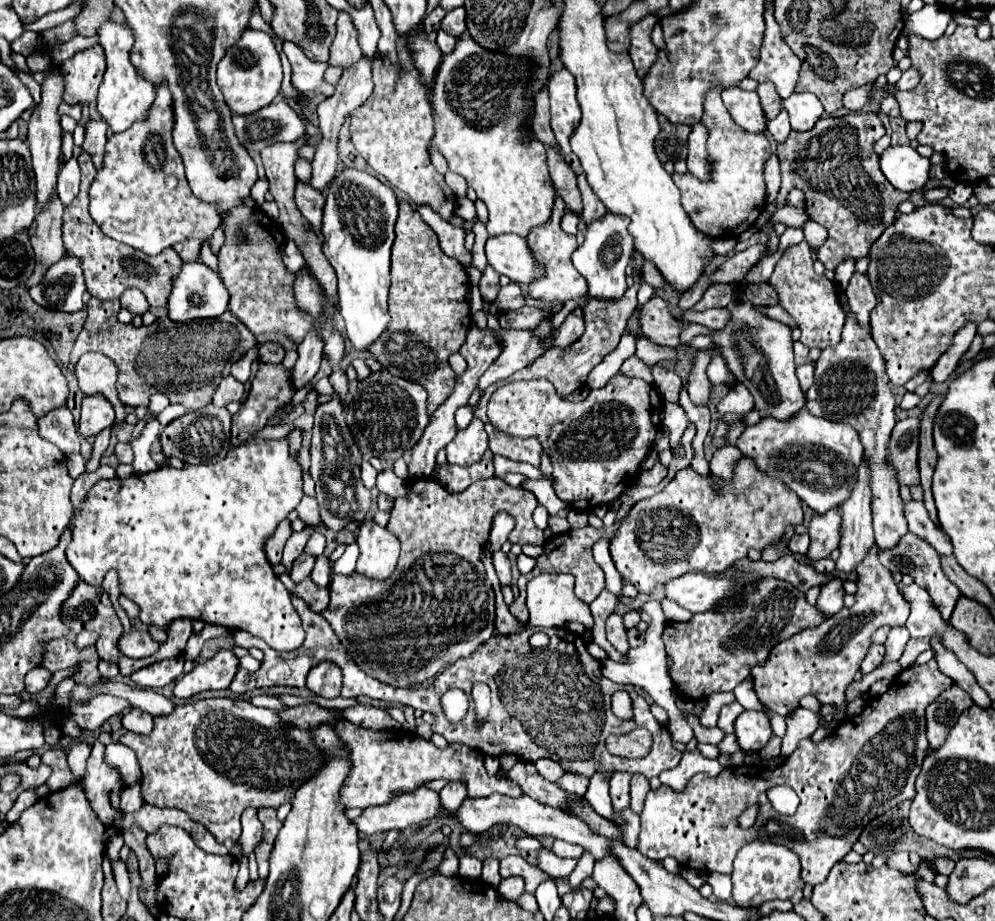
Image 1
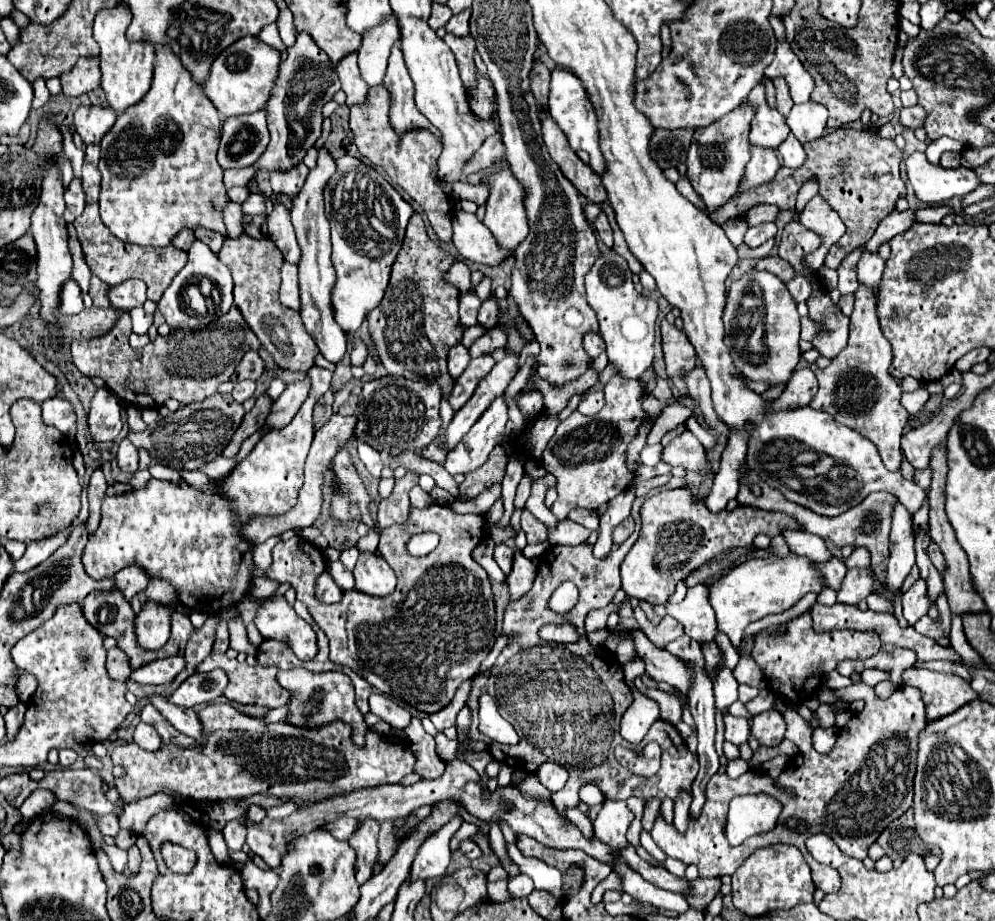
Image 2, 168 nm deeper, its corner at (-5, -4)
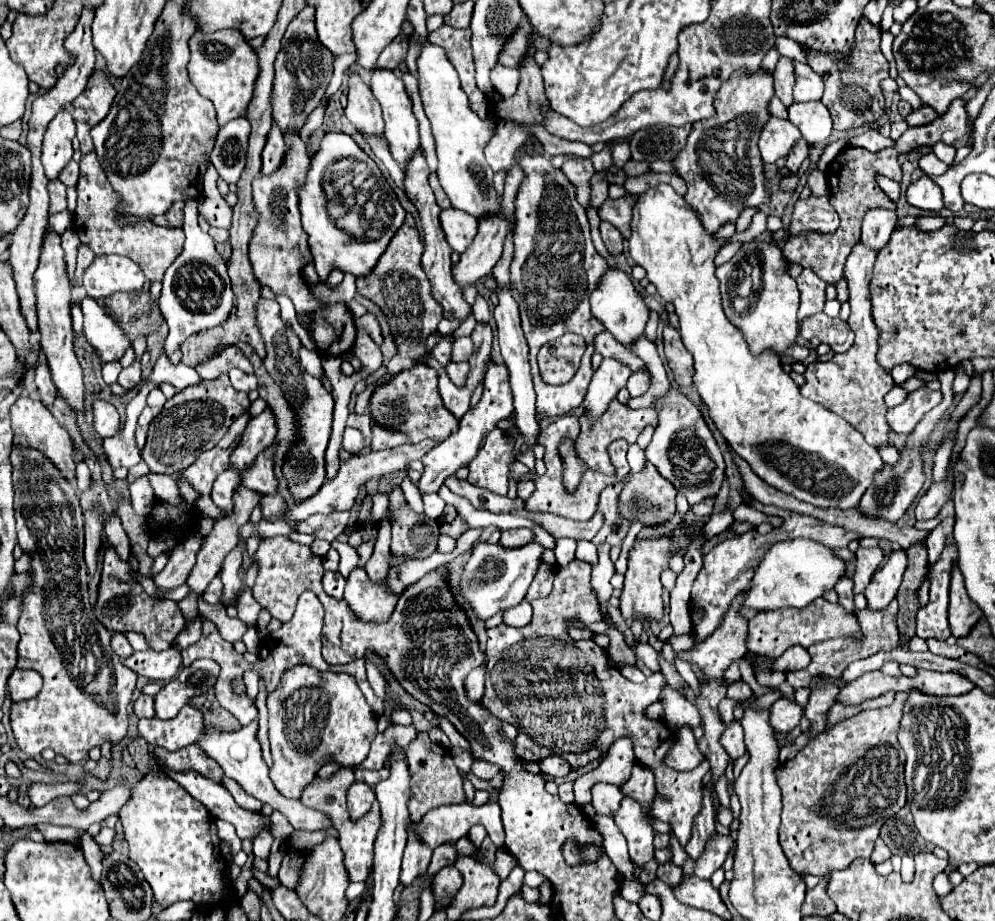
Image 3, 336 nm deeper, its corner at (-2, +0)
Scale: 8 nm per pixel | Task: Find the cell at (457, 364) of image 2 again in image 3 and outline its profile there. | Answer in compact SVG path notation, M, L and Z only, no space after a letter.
M441 340L435 348L433 348L433 358L445 368L451 362L451 342L449 340Z

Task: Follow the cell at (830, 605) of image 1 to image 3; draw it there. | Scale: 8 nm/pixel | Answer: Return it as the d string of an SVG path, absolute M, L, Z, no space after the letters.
M879 546L875 548L857 548L855 552L857 556L857 562L855 562L855 574L853 574L853 592L855 594L861 594L867 584L871 582L871 576L875 574L875 570L879 568L879 562L883 560L883 550Z

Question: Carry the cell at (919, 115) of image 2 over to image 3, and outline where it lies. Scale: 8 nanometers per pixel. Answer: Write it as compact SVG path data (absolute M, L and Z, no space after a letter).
M921 106L919 110L913 110L907 118L905 118L905 122L909 124L909 126L921 126L921 124L929 124L931 120L935 120L937 118L937 112L933 110L933 108L929 108L929 106Z

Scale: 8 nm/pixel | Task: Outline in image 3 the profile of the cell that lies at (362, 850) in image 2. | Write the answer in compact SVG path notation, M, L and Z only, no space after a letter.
M353 782L351 790L347 792L347 806L349 806L351 820L359 820L361 816L365 816L371 810L373 800L375 800L373 788L359 784L359 782Z

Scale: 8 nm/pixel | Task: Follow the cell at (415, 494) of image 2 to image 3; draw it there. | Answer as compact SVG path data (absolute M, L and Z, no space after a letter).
M437 492L421 494L421 496L423 496L423 504L425 504L425 516L429 516L429 518L441 518L443 508L445 508L443 498Z

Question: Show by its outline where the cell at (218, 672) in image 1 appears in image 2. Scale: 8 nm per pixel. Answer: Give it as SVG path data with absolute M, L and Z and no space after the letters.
M212 670L204 674L194 672L176 688L176 692L168 700L174 706L194 708L222 696L226 684L228 684L228 676L224 670Z

